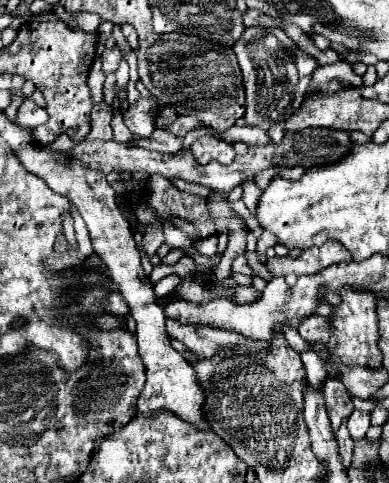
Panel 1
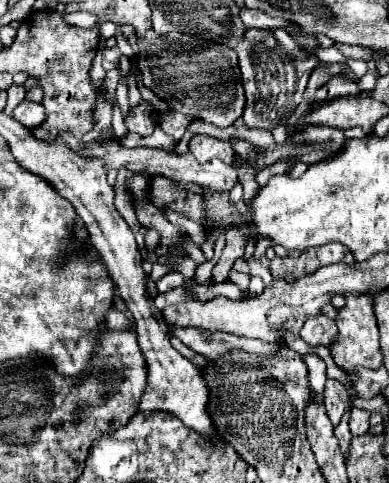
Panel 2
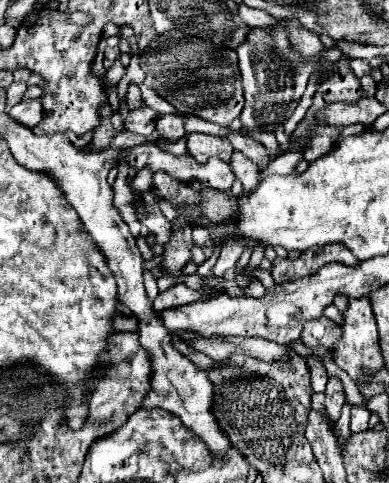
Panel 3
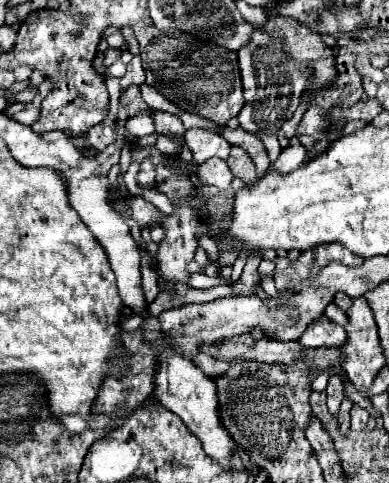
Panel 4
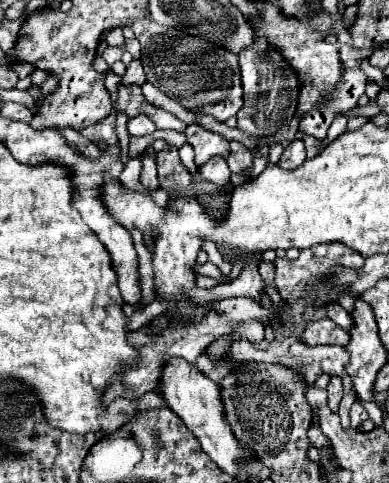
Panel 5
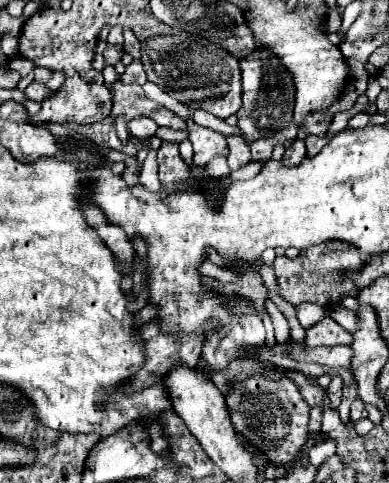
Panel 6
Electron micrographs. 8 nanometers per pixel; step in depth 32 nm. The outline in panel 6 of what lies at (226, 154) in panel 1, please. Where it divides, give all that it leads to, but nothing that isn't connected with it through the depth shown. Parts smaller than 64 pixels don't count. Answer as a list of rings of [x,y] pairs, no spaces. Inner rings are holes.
[[[194,122],[188,124],[188,140],[194,146],[194,164],[196,166],[204,166],[208,164],[214,156],[228,154],[228,142],[222,134],[210,130],[210,128],[202,128]]]

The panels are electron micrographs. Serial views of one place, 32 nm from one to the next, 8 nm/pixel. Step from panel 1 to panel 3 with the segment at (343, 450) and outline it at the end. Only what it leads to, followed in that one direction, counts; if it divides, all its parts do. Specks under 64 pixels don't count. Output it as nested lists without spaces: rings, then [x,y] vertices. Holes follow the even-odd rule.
[[[346,404],[346,406],[344,406],[342,416],[340,416],[340,420],[336,422],[334,434],[338,436],[338,440],[340,440],[340,442],[344,442],[344,440],[350,436],[350,404]]]

